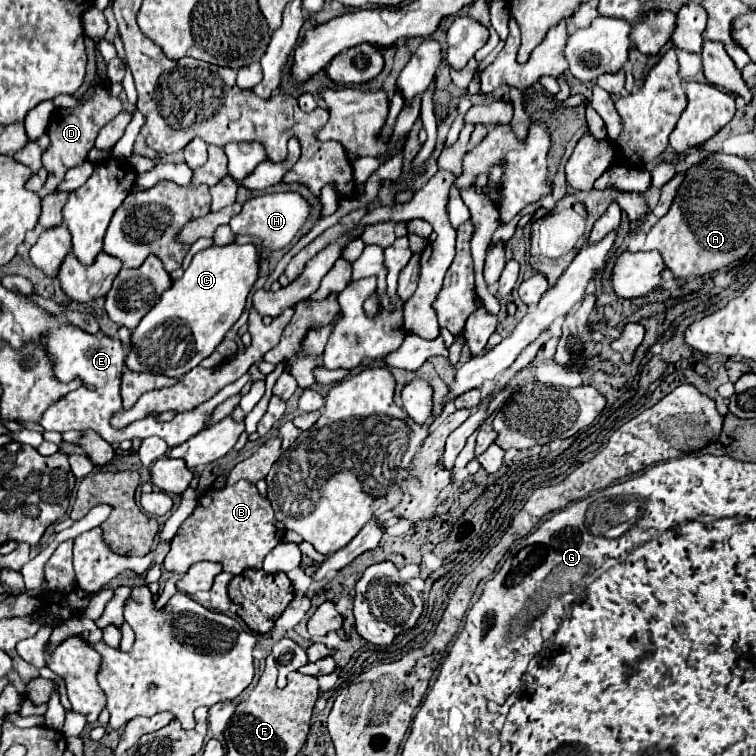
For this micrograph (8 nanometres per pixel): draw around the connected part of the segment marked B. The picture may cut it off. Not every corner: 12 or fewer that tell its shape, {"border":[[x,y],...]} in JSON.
{"border":[[256,484],[198,498],[162,566],[202,560],[230,574],[262,568],[282,542]]}

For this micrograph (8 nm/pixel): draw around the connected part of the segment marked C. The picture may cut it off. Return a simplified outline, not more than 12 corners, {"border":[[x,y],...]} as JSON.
{"border":[[254,244],[210,246],[132,330],[126,366],[180,378],[246,306]]}

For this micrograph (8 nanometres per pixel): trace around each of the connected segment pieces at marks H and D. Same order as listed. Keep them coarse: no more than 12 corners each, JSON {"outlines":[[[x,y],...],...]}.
{"outlines":[[[294,192],[250,198],[230,220],[264,252],[292,242],[310,206]],[[98,74],[94,96],[56,108],[42,154],[50,194],[88,160],[122,100]]]}

